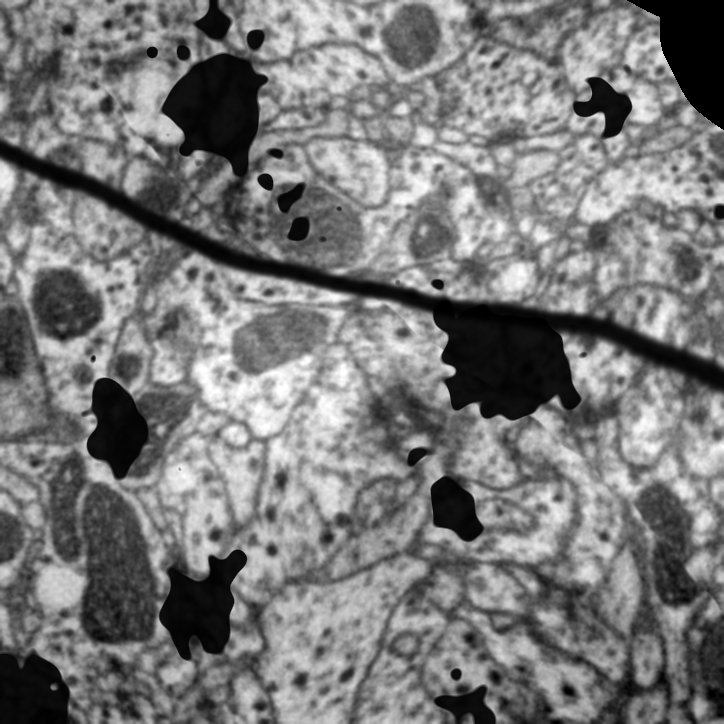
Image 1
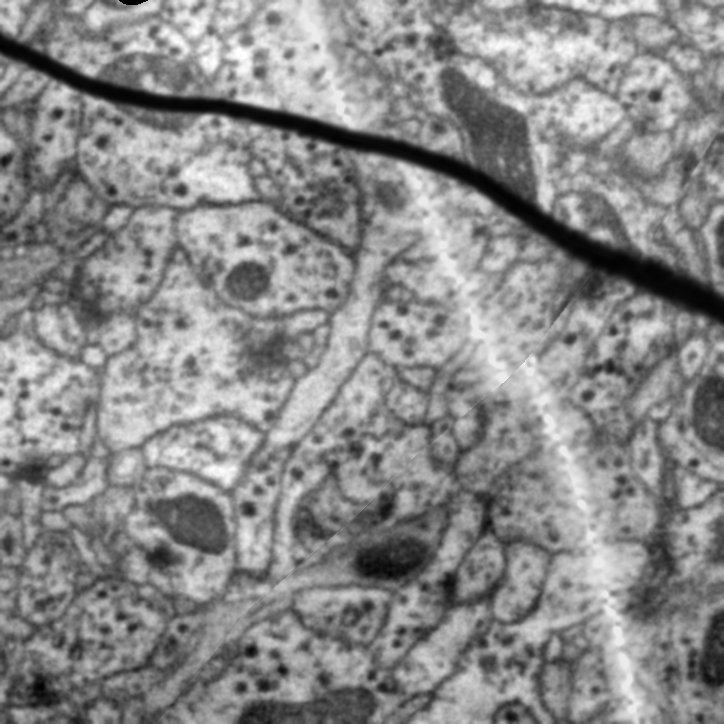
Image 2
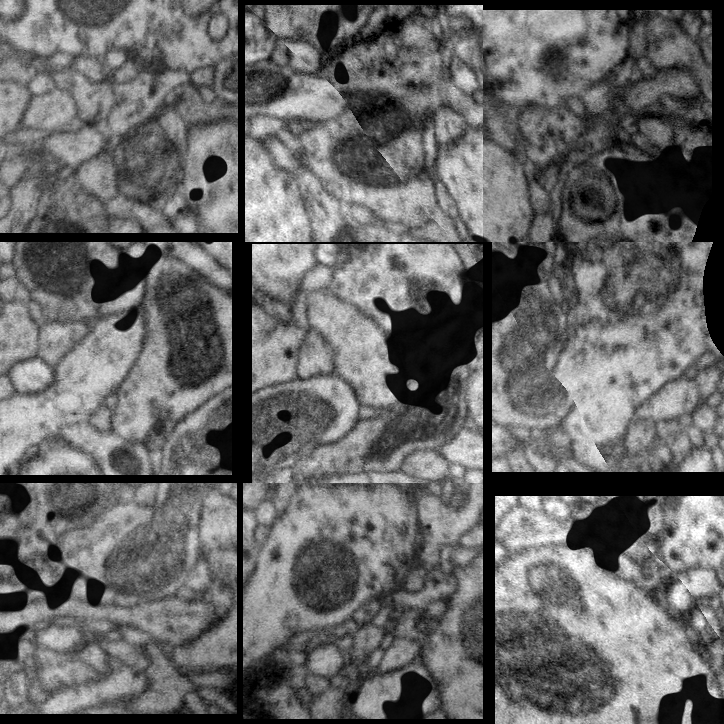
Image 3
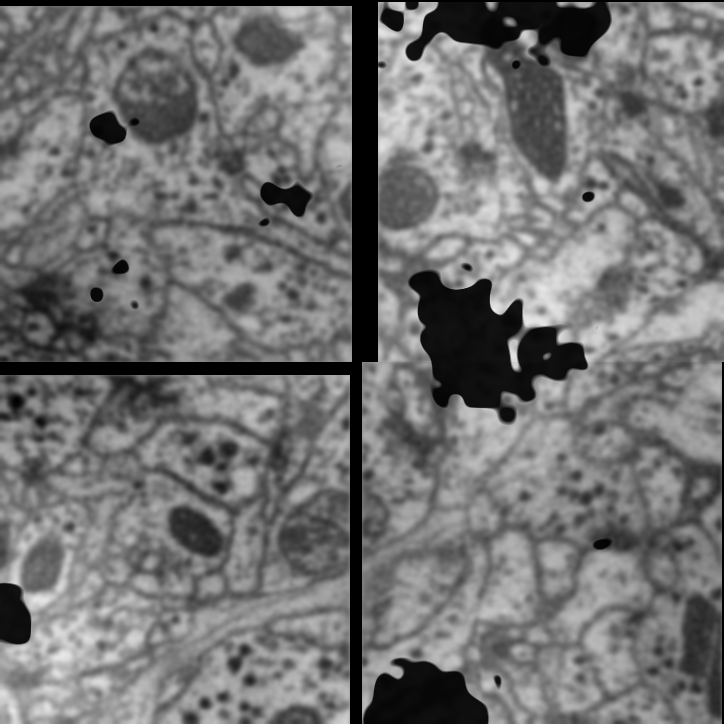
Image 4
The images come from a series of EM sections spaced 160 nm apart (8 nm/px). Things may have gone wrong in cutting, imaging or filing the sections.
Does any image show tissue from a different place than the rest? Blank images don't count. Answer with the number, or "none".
3

